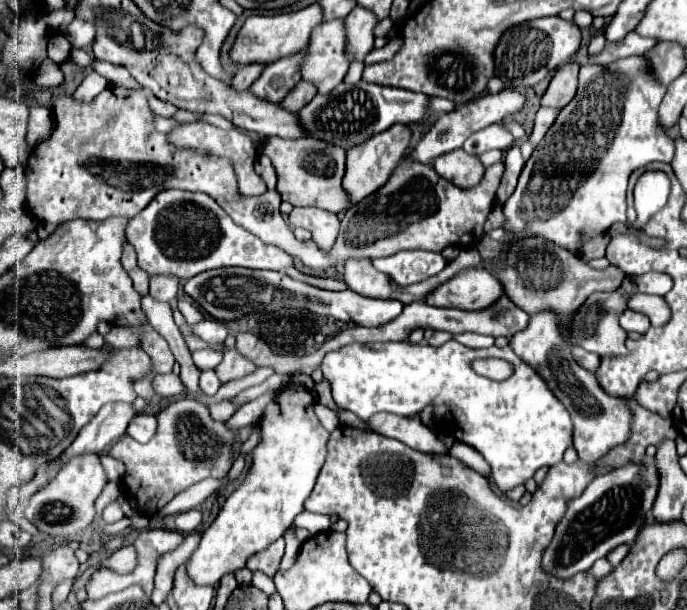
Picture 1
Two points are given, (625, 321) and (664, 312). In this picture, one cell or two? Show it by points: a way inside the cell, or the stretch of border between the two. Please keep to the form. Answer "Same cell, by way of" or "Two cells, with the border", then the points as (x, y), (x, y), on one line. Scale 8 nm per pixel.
Two cells, with the border (629, 309), (647, 315), (649, 317), (651, 326)

